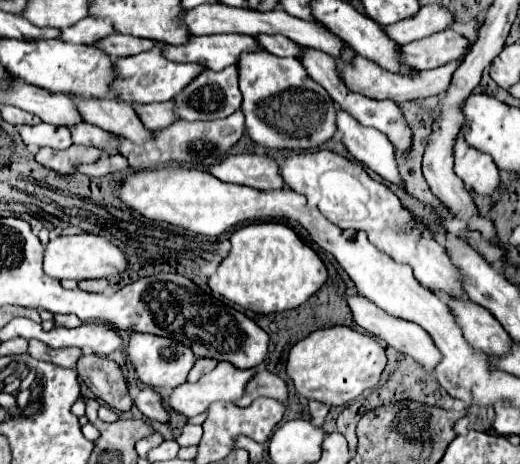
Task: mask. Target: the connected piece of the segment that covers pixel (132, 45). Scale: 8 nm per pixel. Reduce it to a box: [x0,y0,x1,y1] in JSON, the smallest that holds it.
[96,33,154,59]

